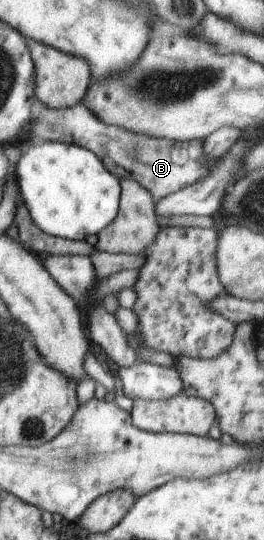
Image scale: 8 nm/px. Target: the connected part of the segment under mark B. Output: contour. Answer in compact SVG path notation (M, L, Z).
M82 102L61 109L47 106L36 116L33 126L30 128L25 132L27 138L42 136L48 141L76 143L78 146L93 151L119 180L133 178L146 187L146 190L149 190L156 199L156 203L159 203L161 198L166 195L175 193L204 178L218 160L205 158L203 154L204 140L174 142L110 126L103 123Z

